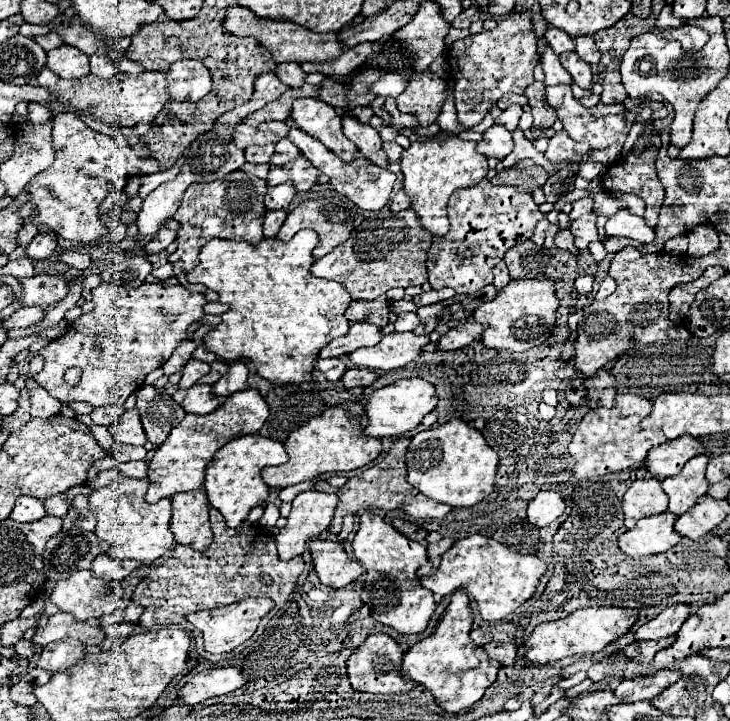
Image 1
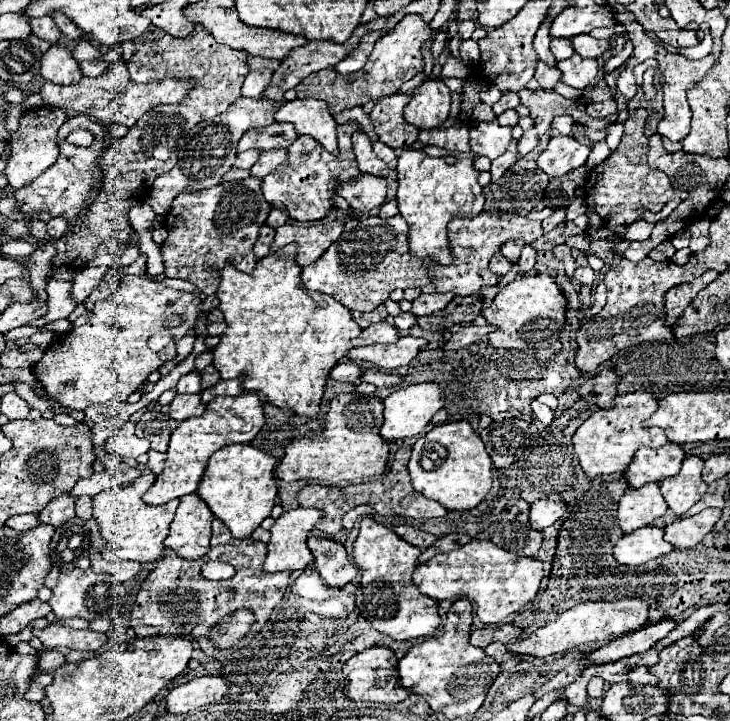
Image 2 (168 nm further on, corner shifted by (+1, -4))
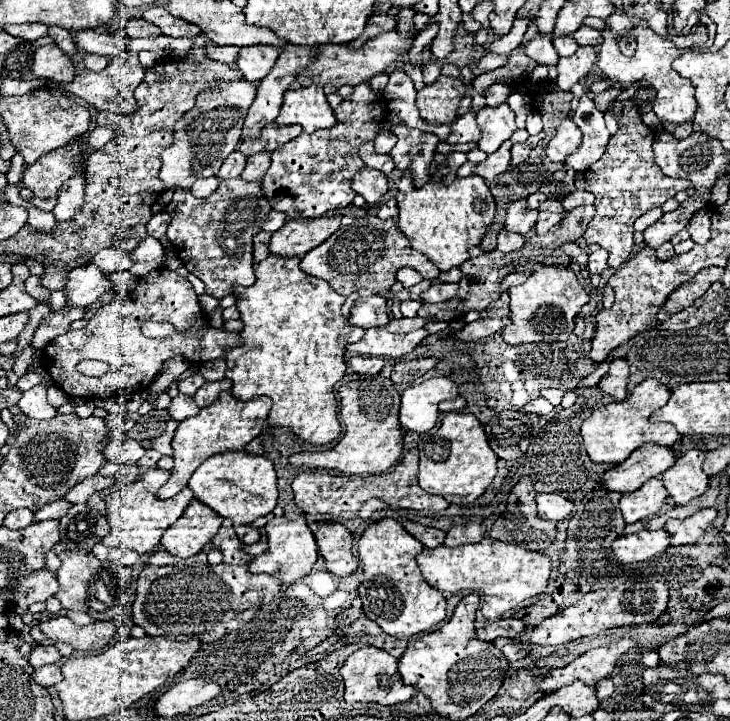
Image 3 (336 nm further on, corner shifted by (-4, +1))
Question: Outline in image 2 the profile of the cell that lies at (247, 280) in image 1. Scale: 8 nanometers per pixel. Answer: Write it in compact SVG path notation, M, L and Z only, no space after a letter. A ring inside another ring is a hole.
M286 245L284 249L270 253L268 257L256 261L254 271L240 273L232 265L226 265L220 273L220 287L216 297L220 299L220 311L226 317L228 329L222 333L220 343L214 347L214 367L222 379L234 379L244 375L242 391L262 391L270 405L280 409L290 409L300 417L316 419L320 411L320 401L324 395L324 385L332 367L352 349L352 339L360 335L360 327L354 323L350 311L332 299L330 295L308 291L300 279L300 267L294 261L296 245Z

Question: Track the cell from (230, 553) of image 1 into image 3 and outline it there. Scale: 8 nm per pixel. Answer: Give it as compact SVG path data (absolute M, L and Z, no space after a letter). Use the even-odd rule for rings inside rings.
M223 520L213 542L187 560L171 556L167 550L151 554L137 578L137 598L133 602L135 624L139 624L149 636L175 640L179 638L181 626L181 632L197 634L201 642L217 646L219 640L231 638L233 632L239 632L249 618L257 618L257 610L265 604L269 606L269 602L281 594L281 588L289 586L269 574L251 574L247 566L251 558L253 556L243 552L243 544L235 536L229 520ZM211 548L219 548L223 552L223 562L219 566L207 564L207 552Z

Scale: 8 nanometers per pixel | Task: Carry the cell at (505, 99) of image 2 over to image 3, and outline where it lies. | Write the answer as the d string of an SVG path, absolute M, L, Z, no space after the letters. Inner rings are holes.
M493 84L493 86L489 86L487 88L487 94L485 94L485 102L487 102L487 106L499 106L499 104L503 104L503 102L507 102L507 98L513 94L513 90L511 90L511 86L509 84Z

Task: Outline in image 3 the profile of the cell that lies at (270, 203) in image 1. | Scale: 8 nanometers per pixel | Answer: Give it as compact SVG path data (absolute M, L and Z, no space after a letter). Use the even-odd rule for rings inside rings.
M271 212L269 216L267 216L267 220L265 220L265 226L263 226L263 230L269 230L269 232L277 232L283 224L287 222L287 218L285 218L285 214L283 212Z

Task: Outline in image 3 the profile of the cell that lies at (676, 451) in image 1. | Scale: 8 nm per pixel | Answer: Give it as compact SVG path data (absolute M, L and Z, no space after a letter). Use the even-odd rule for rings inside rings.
M653 442L643 444L621 466L607 470L603 482L609 490L617 490L621 494L633 492L643 486L649 478L661 476L675 462L677 456L669 446L659 446Z

